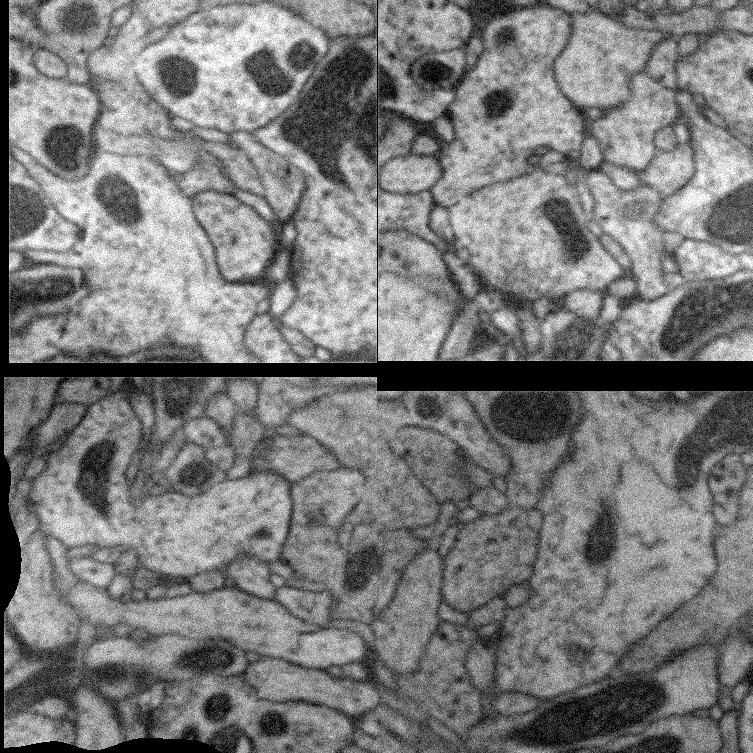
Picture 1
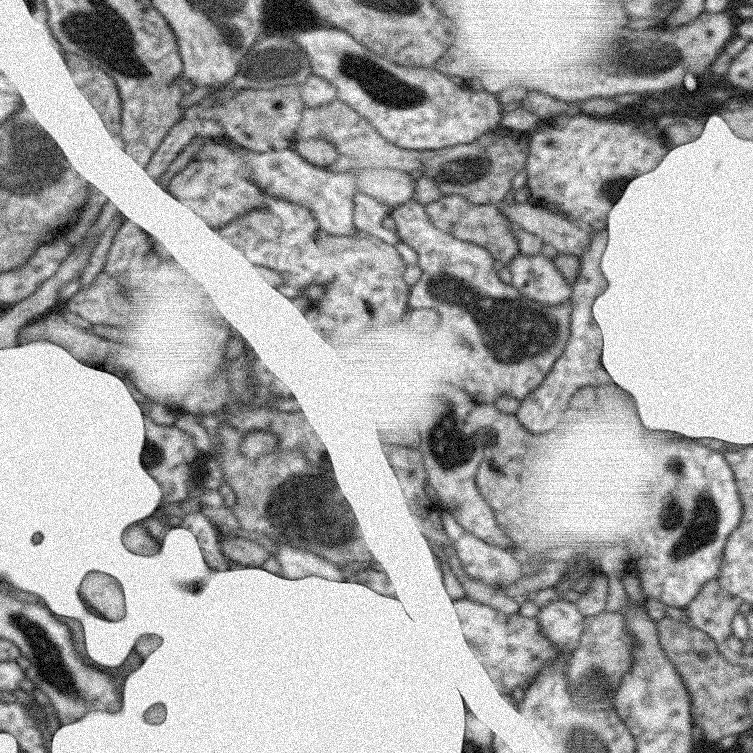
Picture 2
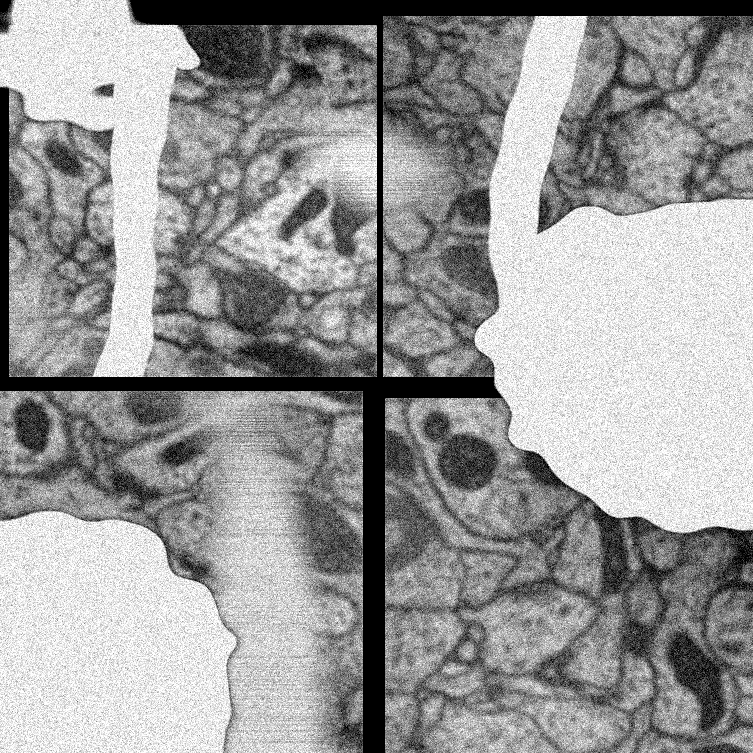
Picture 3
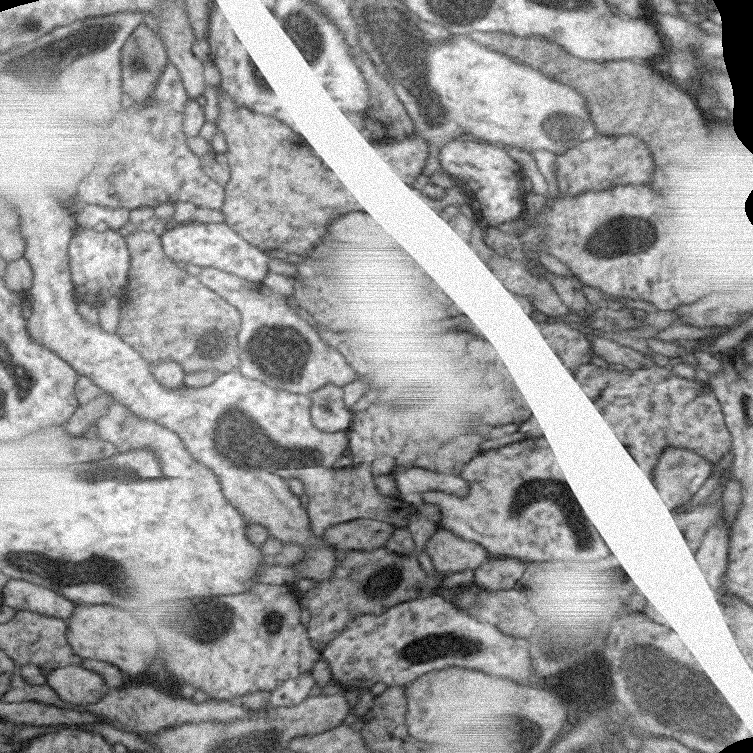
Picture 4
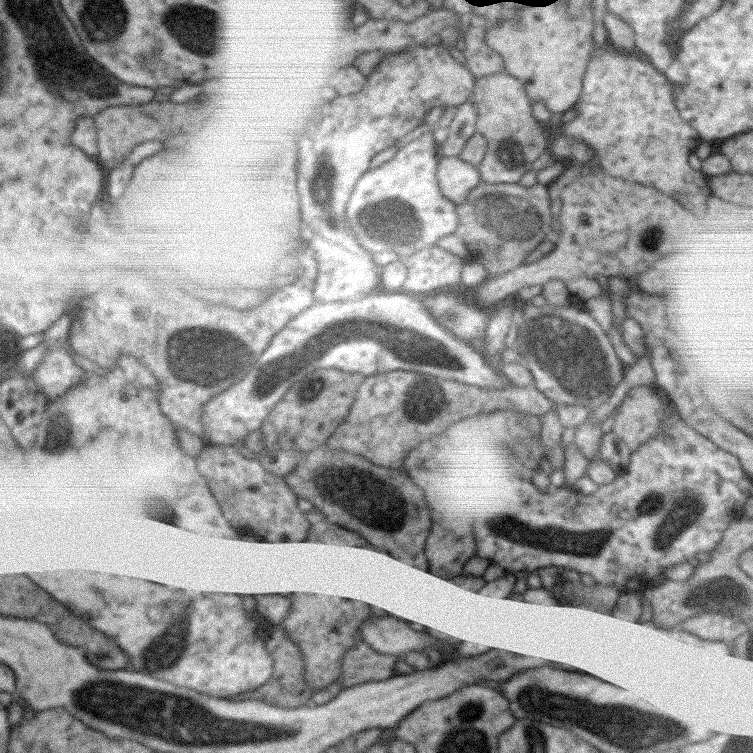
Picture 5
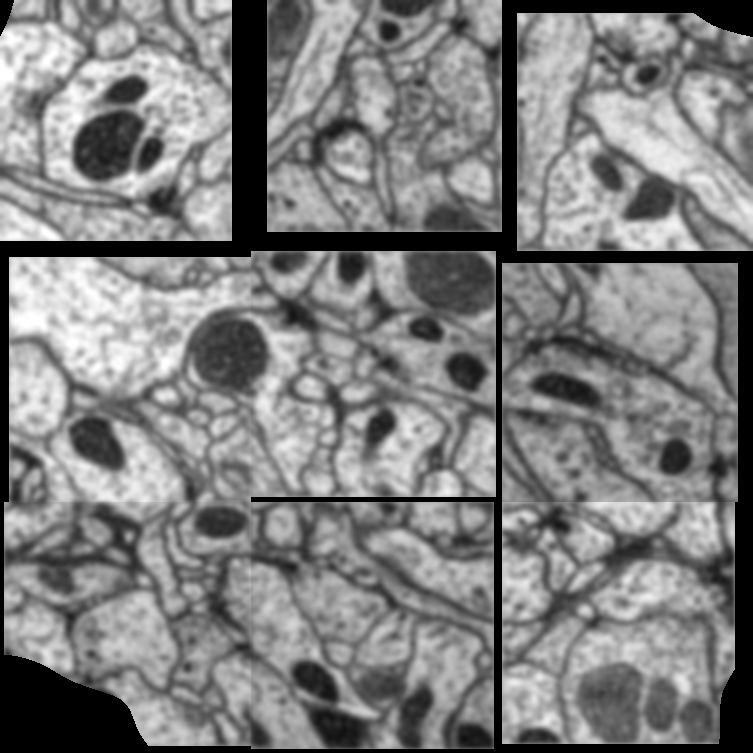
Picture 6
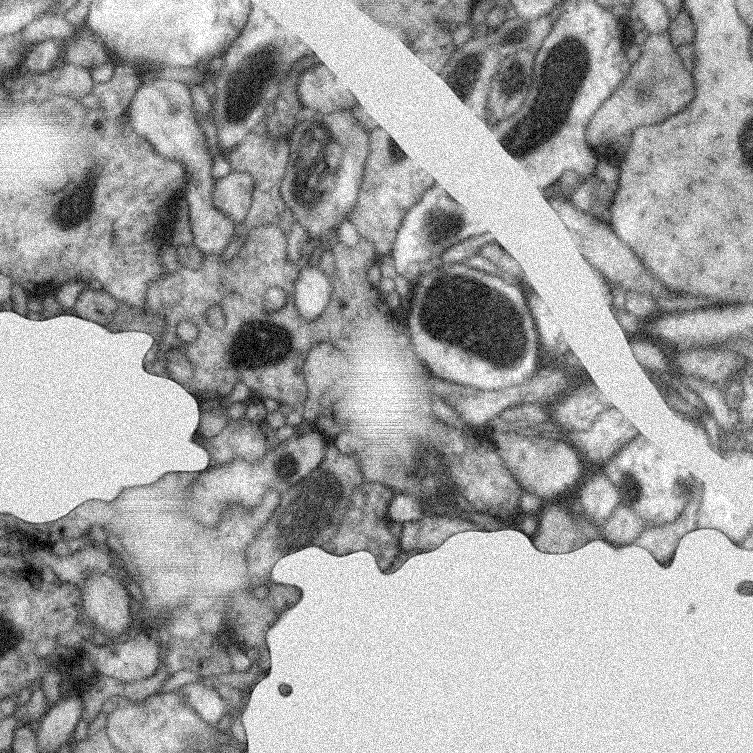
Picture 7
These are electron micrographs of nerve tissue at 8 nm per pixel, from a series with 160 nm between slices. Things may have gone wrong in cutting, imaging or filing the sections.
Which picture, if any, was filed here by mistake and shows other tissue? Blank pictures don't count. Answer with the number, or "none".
7

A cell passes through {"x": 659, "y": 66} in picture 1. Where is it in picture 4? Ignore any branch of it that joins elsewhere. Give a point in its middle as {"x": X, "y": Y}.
{"x": 384, "y": 733}

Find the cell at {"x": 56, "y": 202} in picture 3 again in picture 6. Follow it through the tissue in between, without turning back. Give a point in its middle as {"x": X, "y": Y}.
{"x": 344, "y": 284}

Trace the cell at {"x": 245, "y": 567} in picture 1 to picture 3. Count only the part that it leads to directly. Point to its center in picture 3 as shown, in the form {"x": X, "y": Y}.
{"x": 86, "y": 299}

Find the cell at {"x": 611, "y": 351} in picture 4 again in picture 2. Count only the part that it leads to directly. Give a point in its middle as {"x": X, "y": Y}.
{"x": 106, "y": 303}

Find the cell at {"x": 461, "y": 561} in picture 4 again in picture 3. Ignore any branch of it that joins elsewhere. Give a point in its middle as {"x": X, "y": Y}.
{"x": 406, "y": 230}

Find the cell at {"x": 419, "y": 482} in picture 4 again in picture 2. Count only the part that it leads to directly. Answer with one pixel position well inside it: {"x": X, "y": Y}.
{"x": 213, "y": 193}

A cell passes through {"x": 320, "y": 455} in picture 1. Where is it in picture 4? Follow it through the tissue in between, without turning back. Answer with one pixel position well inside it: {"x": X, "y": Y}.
{"x": 168, "y": 314}

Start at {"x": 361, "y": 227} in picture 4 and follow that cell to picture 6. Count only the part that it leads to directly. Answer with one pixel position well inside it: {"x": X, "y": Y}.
{"x": 472, "y": 177}

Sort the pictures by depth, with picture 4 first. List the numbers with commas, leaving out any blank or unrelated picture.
4, 2, 6, 3, 5, 1

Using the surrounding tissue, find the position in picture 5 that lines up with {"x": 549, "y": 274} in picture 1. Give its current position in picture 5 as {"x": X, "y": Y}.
{"x": 594, "y": 281}

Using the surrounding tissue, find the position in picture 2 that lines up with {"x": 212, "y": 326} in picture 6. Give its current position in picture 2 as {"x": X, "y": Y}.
{"x": 565, "y": 358}

